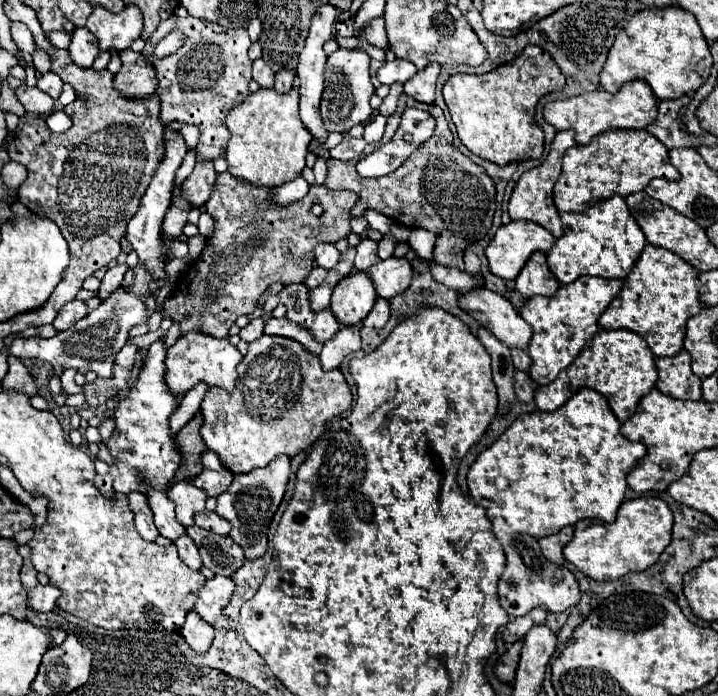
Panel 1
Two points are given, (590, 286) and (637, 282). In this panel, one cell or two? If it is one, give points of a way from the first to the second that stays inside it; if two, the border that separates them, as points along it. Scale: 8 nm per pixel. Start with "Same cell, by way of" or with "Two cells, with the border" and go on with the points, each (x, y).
Two cells, with the border (600, 329), (599, 318), (615, 299), (615, 296), (618, 296), (619, 292), (623, 289), (623, 281)

